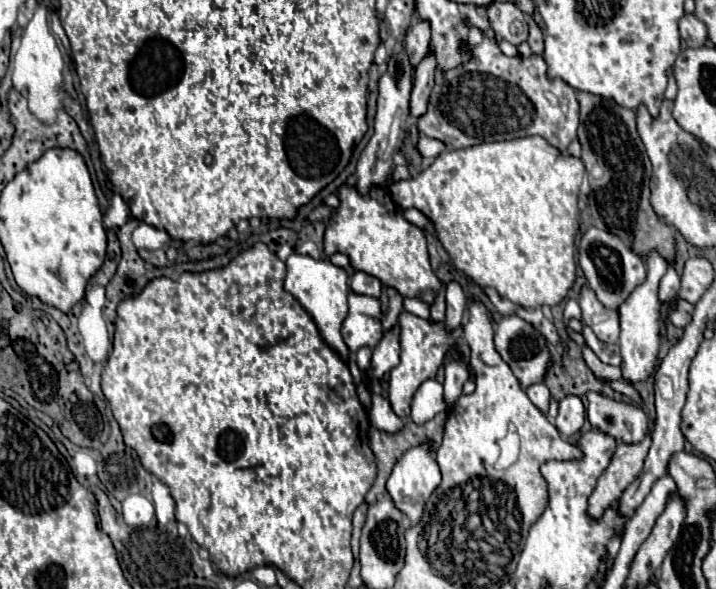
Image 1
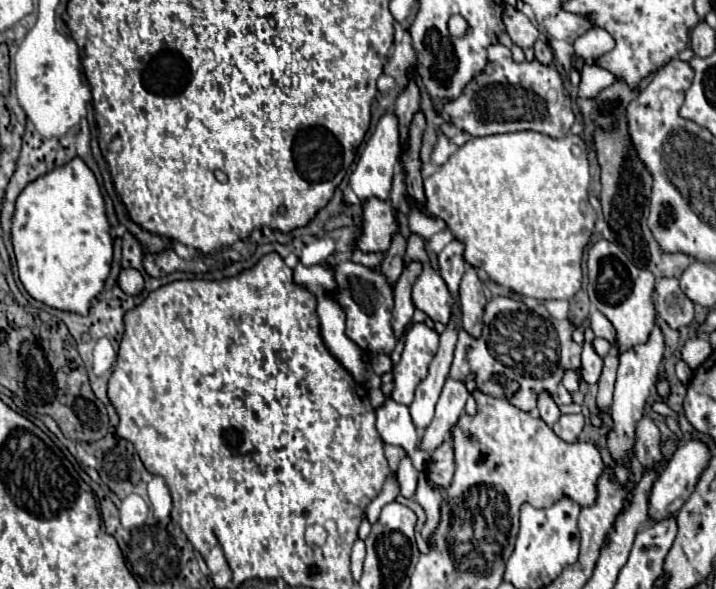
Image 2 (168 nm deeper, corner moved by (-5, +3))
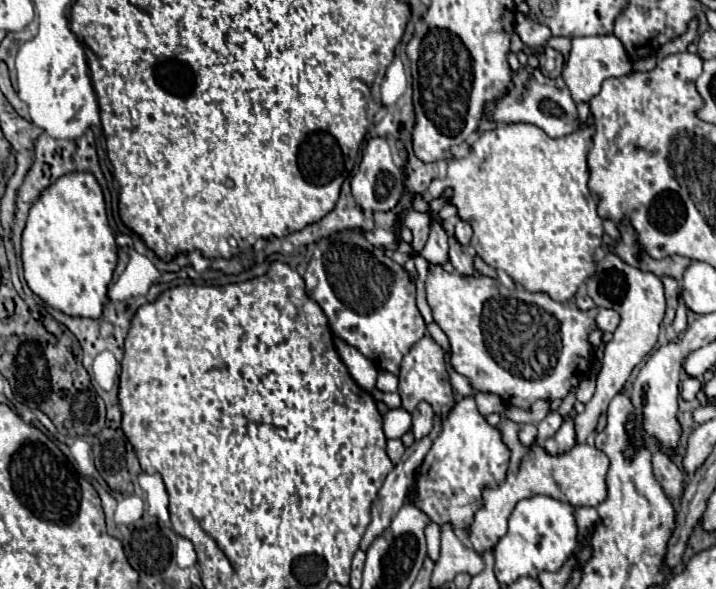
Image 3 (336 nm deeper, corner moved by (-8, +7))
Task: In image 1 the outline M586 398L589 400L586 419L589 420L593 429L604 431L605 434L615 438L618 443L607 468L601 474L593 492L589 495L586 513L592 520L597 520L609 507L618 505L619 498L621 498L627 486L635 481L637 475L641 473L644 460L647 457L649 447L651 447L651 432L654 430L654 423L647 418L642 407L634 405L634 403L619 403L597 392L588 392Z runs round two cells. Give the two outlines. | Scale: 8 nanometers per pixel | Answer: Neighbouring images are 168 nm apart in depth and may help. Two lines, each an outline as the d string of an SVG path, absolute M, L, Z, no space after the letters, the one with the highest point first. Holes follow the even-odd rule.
M588 392L586 398L586 419L593 429L604 431L617 443L638 444L649 433L652 421L639 405L619 403L597 392Z
M653 421L649 425L649 433L638 444L618 443L607 468L597 480L593 492L589 495L586 513L592 520L601 518L609 507L616 507L619 498L627 486L635 481L641 473L644 460L651 447Z

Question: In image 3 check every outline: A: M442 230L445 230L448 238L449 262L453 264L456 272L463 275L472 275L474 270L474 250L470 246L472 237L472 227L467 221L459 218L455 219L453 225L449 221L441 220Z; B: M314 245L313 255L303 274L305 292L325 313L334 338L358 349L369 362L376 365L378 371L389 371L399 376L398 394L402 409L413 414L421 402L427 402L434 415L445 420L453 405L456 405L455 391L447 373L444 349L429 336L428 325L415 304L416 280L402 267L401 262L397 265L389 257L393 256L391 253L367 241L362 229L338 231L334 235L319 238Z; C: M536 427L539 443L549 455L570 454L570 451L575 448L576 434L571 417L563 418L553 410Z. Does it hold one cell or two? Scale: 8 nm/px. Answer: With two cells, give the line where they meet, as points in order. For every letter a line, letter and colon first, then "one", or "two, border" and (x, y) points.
A: two, border (454, 225), (453, 232), (455, 237), (461, 243), (469, 246)
B: two, border (427, 334), (402, 357), (398, 375)
C: two, border (564, 418), (557, 430), (540, 442)

